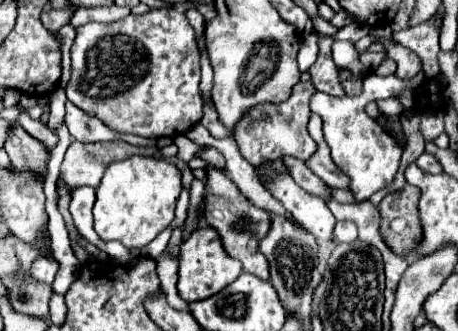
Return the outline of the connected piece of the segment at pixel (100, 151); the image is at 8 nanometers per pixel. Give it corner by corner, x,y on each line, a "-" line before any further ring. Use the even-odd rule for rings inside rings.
160,139
158,147
136,147
124,141
108,141
108,143
80,143
74,141
64,157
62,175
70,187
90,185
96,187
106,171
106,167
114,161
120,161
130,155
154,155
156,149
162,149
168,139

